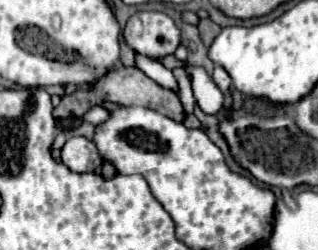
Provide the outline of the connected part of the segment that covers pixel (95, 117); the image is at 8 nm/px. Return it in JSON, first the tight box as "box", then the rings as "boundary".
{"box":[82,105,108,125],"boundary":[[[98,105],[98,107],[92,107],[82,119],[88,121],[88,123],[92,123],[92,125],[98,125],[100,121],[106,121],[106,119],[108,119],[108,111]]]}

